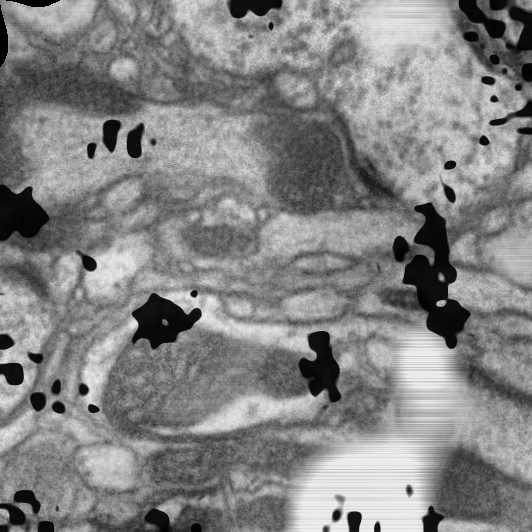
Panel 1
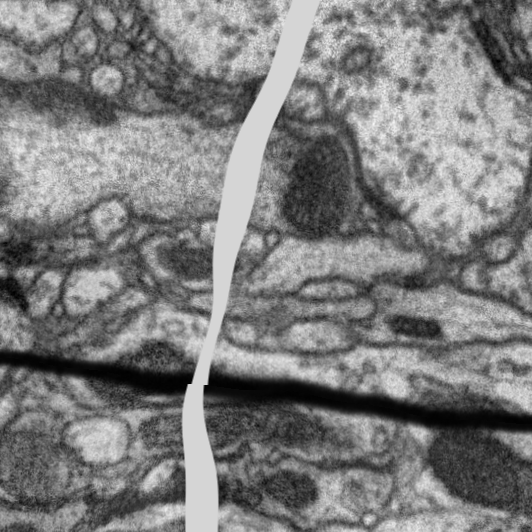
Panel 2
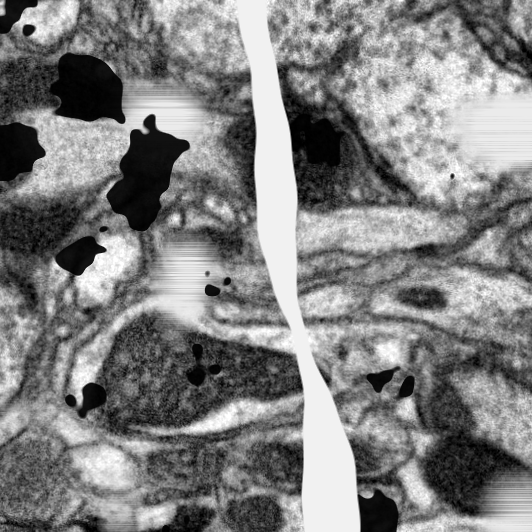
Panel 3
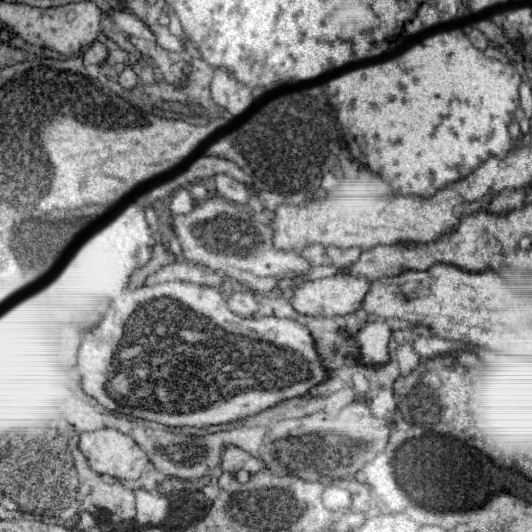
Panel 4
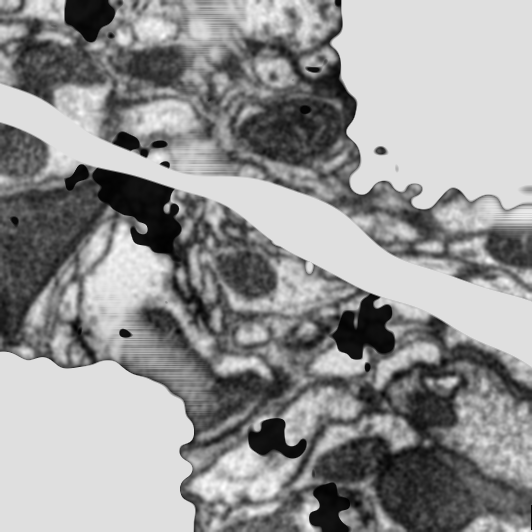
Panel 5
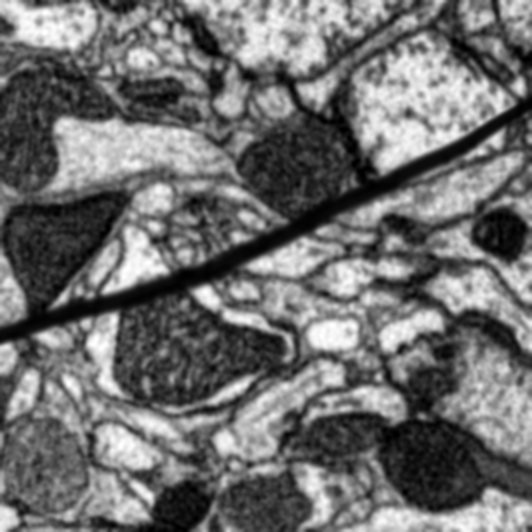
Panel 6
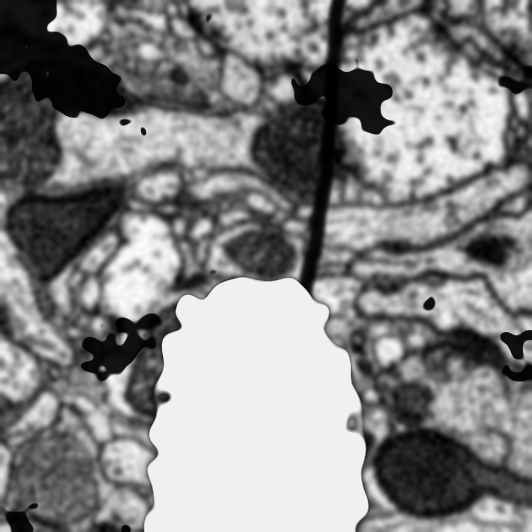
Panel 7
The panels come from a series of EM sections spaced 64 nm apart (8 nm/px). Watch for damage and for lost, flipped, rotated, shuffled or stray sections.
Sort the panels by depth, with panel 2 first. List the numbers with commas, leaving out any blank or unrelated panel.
2, 1, 3, 4, 7, 6, 5

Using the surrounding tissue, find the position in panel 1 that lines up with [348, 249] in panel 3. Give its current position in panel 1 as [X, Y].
[334, 251]

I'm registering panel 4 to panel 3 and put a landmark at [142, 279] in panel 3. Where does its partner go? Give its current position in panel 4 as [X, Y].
[152, 264]

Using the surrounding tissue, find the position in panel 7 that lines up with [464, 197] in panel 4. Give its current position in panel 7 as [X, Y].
[460, 207]

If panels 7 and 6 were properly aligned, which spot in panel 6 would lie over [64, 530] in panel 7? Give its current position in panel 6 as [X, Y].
[52, 520]

